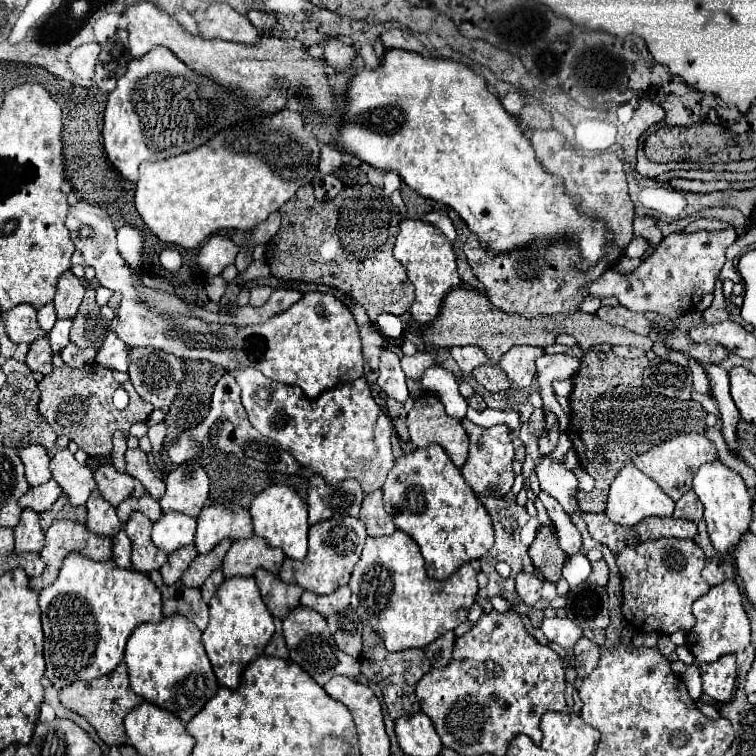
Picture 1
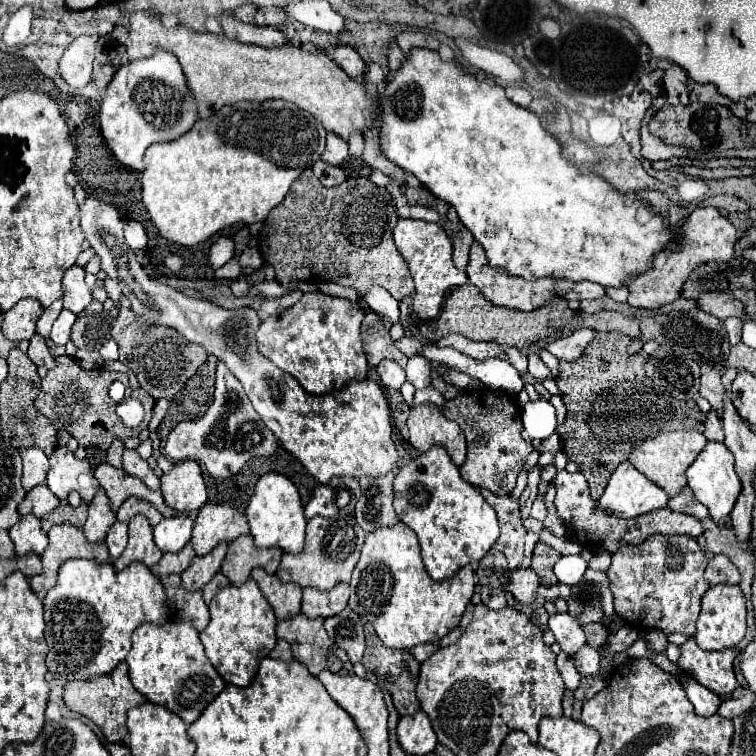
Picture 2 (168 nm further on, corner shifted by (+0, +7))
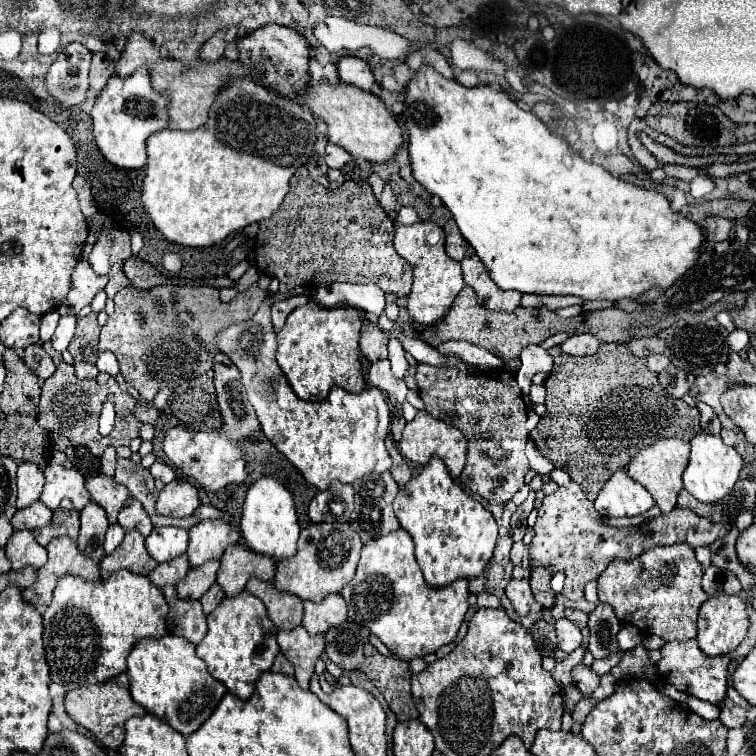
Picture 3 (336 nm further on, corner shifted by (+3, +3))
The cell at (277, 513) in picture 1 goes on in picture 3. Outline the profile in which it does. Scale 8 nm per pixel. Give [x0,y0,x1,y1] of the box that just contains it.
[240,477,300,559]

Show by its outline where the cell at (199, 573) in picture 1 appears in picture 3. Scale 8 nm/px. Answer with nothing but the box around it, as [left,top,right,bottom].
[176,559,220,599]

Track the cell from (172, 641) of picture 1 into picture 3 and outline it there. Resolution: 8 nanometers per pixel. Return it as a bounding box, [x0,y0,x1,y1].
[128,635,226,737]

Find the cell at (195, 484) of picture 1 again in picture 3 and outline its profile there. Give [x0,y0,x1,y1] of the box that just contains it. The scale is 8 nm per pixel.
[156,479,200,517]

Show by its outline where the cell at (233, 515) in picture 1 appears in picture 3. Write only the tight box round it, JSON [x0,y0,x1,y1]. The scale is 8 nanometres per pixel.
[188,519,240,567]

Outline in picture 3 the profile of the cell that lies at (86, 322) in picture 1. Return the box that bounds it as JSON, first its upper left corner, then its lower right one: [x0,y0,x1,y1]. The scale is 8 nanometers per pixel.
[68,313,100,363]

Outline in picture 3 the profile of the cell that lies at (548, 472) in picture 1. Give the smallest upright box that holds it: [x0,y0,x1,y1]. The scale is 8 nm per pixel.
[530,481,730,599]

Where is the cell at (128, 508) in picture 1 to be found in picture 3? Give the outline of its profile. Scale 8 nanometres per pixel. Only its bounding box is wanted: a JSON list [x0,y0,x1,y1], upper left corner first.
[118,497,152,537]

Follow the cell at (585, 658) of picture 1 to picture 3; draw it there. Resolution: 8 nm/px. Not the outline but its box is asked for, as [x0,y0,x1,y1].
[572,663,600,697]

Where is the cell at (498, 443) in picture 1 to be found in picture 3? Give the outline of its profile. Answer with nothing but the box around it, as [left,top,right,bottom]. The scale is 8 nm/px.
[416,363,528,503]

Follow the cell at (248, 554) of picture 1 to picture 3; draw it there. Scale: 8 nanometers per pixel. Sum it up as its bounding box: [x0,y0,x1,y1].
[216,543,276,597]

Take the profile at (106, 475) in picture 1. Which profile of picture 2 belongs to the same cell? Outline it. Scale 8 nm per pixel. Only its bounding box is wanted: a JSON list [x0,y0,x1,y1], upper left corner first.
[95,463,177,517]

